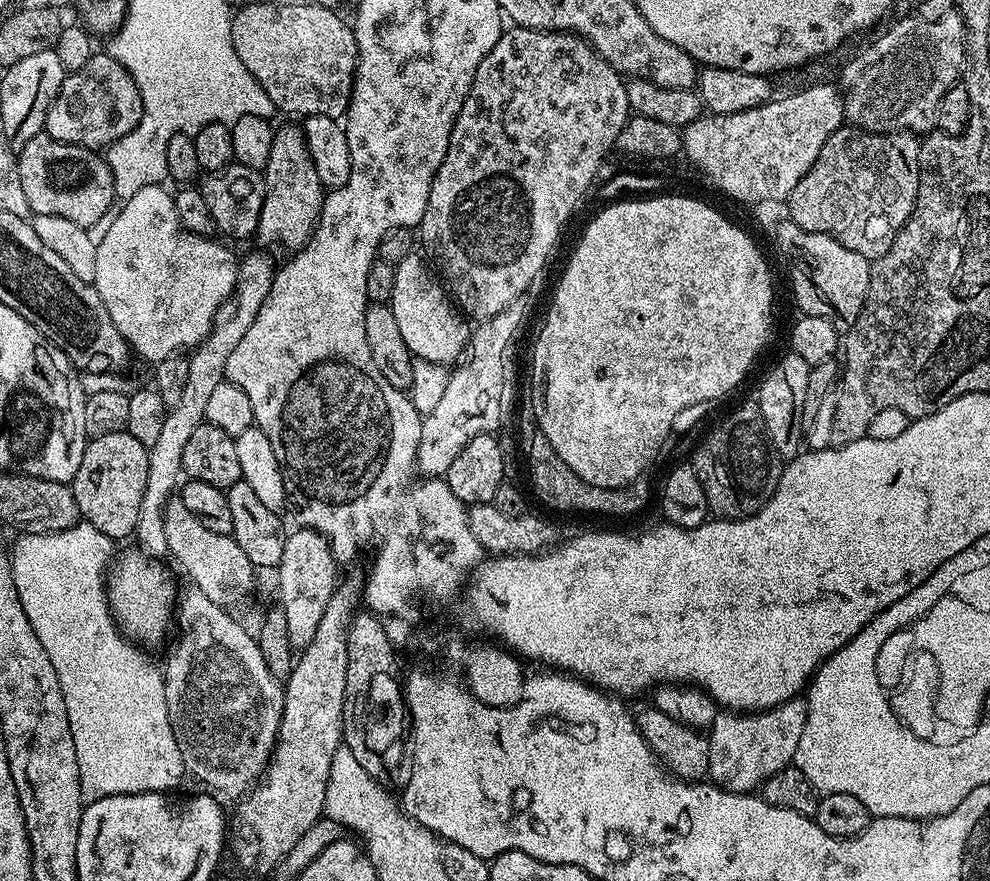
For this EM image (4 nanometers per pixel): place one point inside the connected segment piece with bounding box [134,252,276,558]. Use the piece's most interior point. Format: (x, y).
(254, 275)

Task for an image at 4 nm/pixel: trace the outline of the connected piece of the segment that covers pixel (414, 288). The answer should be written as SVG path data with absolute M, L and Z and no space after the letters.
M423 255L407 256L395 266L394 290L390 303L406 346L416 360L428 360L431 364L445 366L455 365L469 347L470 328L464 325L465 317L458 311L445 285L434 275Z

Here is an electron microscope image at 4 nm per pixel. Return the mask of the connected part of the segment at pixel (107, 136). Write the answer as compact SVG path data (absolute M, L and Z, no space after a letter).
M93 54L82 70L69 72L44 116L44 131L50 138L93 150L107 149L138 126L142 98L134 78L107 54Z

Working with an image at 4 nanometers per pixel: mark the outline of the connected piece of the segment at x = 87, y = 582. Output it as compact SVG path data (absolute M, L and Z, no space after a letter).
M83 522L61 532L20 534L15 538L16 545L13 543L10 548L14 586L30 626L38 634L38 642L42 642L42 650L46 650L58 674L70 718L74 754L78 754L80 795L91 802L118 794L171 793L171 788L179 786L185 770L166 710L164 673L141 645L121 632L108 605L106 573L114 556L114 542L102 530L94 530L94 526Z

